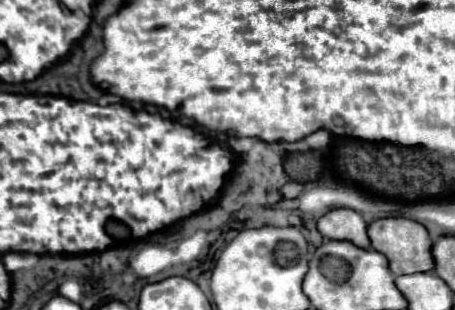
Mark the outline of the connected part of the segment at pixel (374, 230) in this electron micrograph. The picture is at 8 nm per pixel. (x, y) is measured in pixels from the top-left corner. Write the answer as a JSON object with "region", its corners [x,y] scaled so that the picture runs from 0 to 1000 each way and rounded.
{"region":[[[855,700],[855,706],[829,706],[811,726],[811,771],[820,777],[820,803],[842,816],[855,835],[855,861],[868,887],[899,887],[921,874],[947,874],[956,861],[952,823],[947,823],[947,765],[938,739],[903,706],[890,700]]]}

